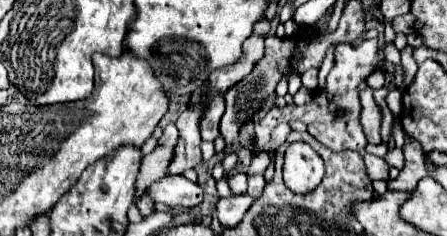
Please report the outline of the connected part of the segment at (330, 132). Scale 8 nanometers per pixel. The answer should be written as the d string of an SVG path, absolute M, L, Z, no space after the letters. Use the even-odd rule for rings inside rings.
M366 39L358 45L348 45L348 43L340 43L336 45L338 53L334 59L334 67L328 73L326 79L326 91L314 91L314 99L310 105L304 107L296 107L296 105L286 105L286 107L274 107L268 111L268 115L256 123L256 139L254 145L266 145L270 141L270 133L272 129L282 123L282 121L290 121L294 119L302 119L308 123L308 131L314 133L316 139L320 139L322 145L326 145L332 151L344 151L344 149L354 149L354 151L362 151L366 147L366 137L362 133L362 127L358 123L358 85L374 71L380 69L384 65L382 59L378 59L376 49L378 49L378 39ZM358 137L360 137L360 147L358 147Z

